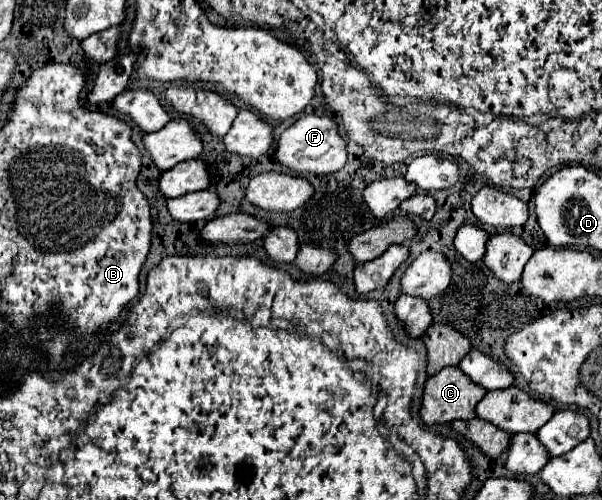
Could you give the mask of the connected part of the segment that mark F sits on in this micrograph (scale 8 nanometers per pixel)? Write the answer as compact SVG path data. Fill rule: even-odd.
M302 115L280 135L276 149L276 159L296 175L328 175L340 171L346 155L346 141L338 133L338 123L328 115Z

